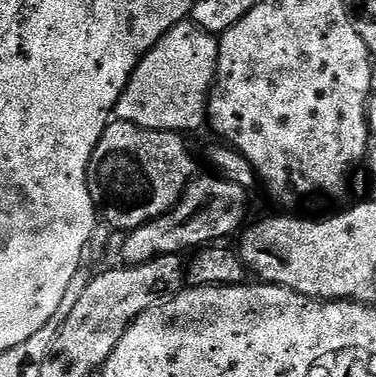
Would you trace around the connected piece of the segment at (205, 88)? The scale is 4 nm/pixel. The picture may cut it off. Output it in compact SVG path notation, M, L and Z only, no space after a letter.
M176 24L131 74L117 103L116 119L156 132L190 134L196 128L204 129L209 115L209 98L217 79L218 43L214 33L204 32L198 24Z

